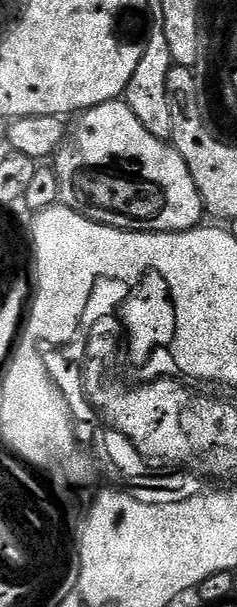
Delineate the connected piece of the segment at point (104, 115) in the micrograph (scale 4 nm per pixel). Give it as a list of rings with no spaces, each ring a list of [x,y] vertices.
[[[118,98],[88,108],[80,113],[77,125],[72,125],[61,147],[51,160],[53,173],[59,178],[60,203],[97,224],[121,228],[125,232],[189,232],[206,219],[205,204],[201,201],[195,178],[187,170],[187,162],[172,143],[155,138],[135,114]]]

